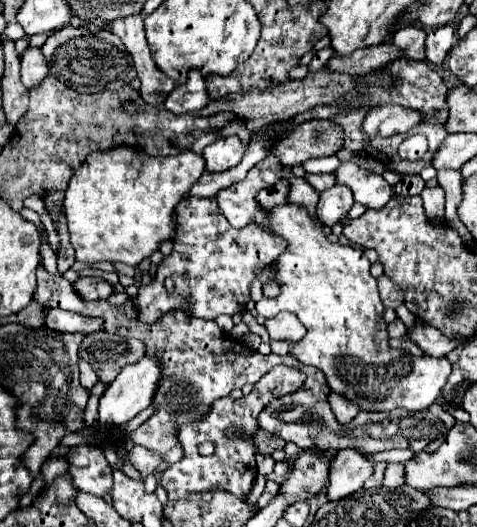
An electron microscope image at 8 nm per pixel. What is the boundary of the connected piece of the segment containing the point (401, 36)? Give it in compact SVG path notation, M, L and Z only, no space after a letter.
M408 25L408 27L402 27L394 33L392 37L392 43L396 47L400 47L406 57L410 59L418 59L418 61L424 61L424 39L426 39L426 31L418 25Z

